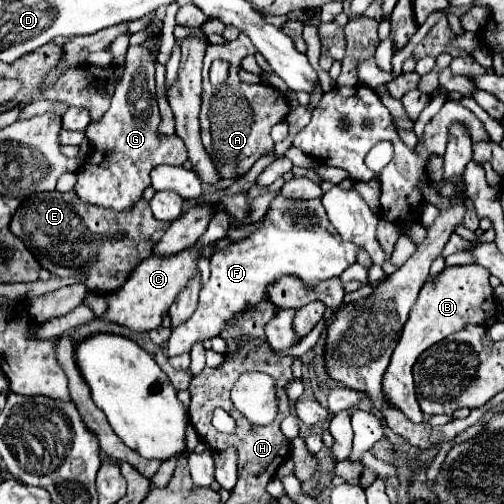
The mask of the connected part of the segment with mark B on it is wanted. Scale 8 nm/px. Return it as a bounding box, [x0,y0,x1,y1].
[383,265,497,423]

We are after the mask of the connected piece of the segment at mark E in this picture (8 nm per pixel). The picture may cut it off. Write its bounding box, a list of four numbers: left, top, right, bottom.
[9,189,169,295]

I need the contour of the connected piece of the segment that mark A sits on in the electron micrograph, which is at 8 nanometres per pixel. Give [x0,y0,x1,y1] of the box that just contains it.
[199,33,289,179]

